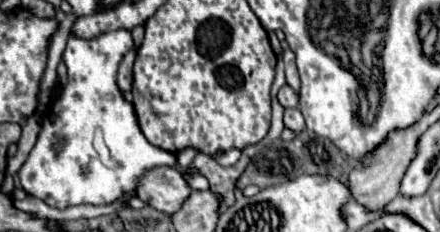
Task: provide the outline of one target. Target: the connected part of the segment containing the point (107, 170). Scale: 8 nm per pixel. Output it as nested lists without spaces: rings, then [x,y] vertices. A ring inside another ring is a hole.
[[[125,29],[107,31],[95,39],[81,39],[69,33],[67,47],[63,51],[63,61],[67,65],[67,83],[61,87],[51,113],[47,113],[47,117],[43,119],[39,139],[29,159],[25,161],[25,165],[19,171],[21,185],[29,195],[57,209],[65,209],[65,207],[81,205],[81,203],[105,205],[105,203],[115,201],[117,197],[121,197],[127,191],[135,191],[137,179],[141,179],[145,171],[151,171],[153,167],[175,167],[177,165],[177,159],[173,153],[163,151],[145,139],[145,135],[141,133],[137,125],[133,105],[123,97],[121,89],[117,87],[119,63],[131,47],[133,47],[133,37],[131,37],[131,31],[125,31]],[[95,129],[113,129],[113,155],[109,161],[103,161],[93,147]]]

